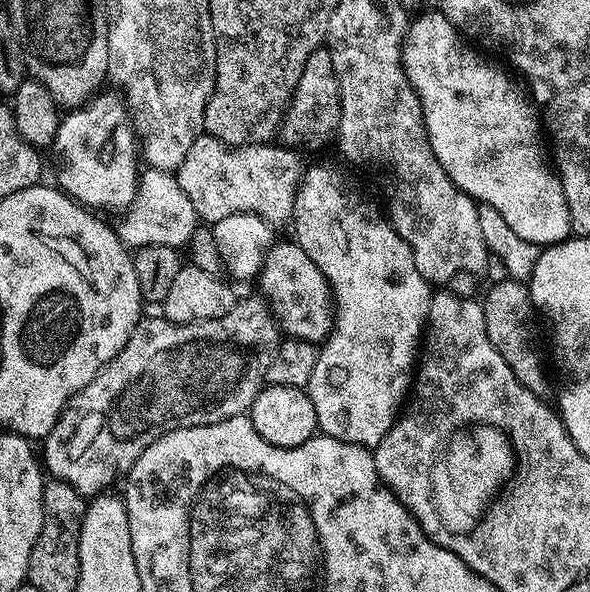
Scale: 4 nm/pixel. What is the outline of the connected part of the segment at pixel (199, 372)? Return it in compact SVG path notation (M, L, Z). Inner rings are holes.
M241 298L234 305L234 309L230 309L230 313L224 314L221 319L207 319L197 323L172 323L163 317L157 317L157 319L141 318L134 329L134 333L130 333L130 341L126 341L123 349L96 374L94 381L90 381L90 385L83 387L73 399L68 400L68 406L60 414L59 421L54 425L54 429L48 435L48 438L43 440L44 459L42 455L42 463L47 474L49 476L52 474L51 478L53 480L70 484L80 495L96 497L107 492L109 490L108 486L119 475L120 478L127 476L128 470L134 465L134 461L138 461L138 457L142 457L144 450L150 445L154 445L154 441L158 441L166 433L177 431L180 427L201 427L207 423L217 423L235 415L245 414L251 408L252 402L255 401L256 394L260 392L261 387L265 386L264 374L282 342L282 332L276 320L273 319L272 312L268 310L267 303L264 302L263 298L255 298Z

